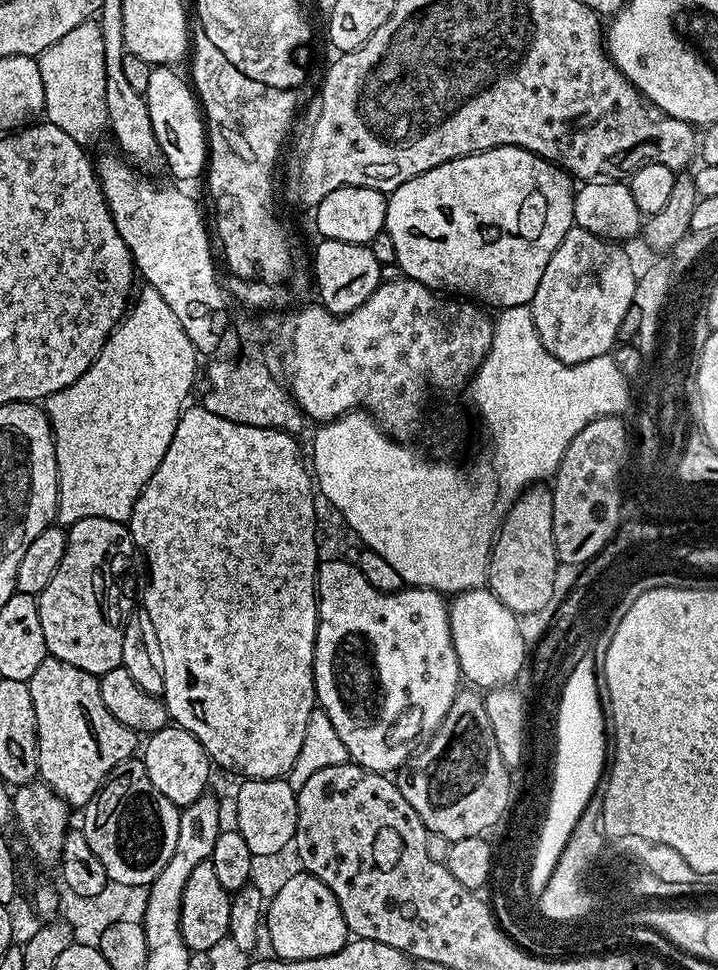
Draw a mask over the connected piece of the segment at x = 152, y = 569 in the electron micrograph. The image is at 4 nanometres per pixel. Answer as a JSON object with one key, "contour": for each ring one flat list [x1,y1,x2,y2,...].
{"contour":[[203,406,185,407,178,418,178,426,174,430,174,438,170,438,170,446,166,446,166,458,158,462,158,470,146,482,142,494,134,502,134,510,128,521,128,530,132,534,133,545,144,555,148,563,148,585,144,588,143,611,147,612,150,622,154,622,154,630,158,634,158,642,162,646,162,670,164,671,164,694,163,702,168,708,171,723,177,728,186,730,198,738,198,742,206,750,209,761,217,769,231,772,240,778,247,779,274,779,276,777,287,777,288,772,294,766,298,758,298,750,302,750,302,742,306,738,306,726,310,722,312,713,317,711,318,701,316,698,316,683,314,682,314,650,316,649,316,601,312,599,312,523,314,523,314,508,317,501,314,496,314,480,310,475,309,465,300,457,300,444,295,435,282,430,270,430,262,426,246,426,238,422,230,422,226,418,218,418,218,414,210,414]]}

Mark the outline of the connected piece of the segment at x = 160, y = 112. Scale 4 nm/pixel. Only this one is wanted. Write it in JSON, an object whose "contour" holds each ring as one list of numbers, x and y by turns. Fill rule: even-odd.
{"contour":[[156,66,153,67,152,73,150,74,150,86,146,86,146,90,144,91,144,101,146,102,146,106,150,110,150,126,154,126,154,138,158,138,158,146,162,150,162,154,164,155,164,163,166,165,167,171,172,171,174,175,177,176,180,180,196,180,205,175,206,165,208,162,208,157,210,155,208,151,208,138,206,135,206,117,200,107,200,101,189,81,187,79,184,80,182,77,176,73,177,69,172,66]]}

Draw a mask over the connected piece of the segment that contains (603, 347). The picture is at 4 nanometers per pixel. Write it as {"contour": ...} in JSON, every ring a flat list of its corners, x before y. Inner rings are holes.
{"contour":[[573,226,558,250,550,254,529,308,542,346,558,362,590,362,590,358,607,356,613,351,612,343,617,343,622,320,632,308,638,277,631,258,620,248,623,247,619,243]]}

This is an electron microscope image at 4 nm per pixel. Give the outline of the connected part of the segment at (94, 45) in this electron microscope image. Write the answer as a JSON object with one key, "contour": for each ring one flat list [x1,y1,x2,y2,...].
{"contour":[[89,22,87,24,79,24,74,26,74,30,70,30,70,34,66,34,62,38,58,38,58,42,54,42,54,46,50,46,46,51,41,52,39,57,40,69,42,70,42,90,46,90,46,102,44,103,44,116,47,123,58,126,58,130,66,130,66,134,70,134,70,138,74,138,81,146,88,146,88,143,99,134,105,131,108,123,108,111,106,110,106,54,102,46,102,30,99,23]]}

